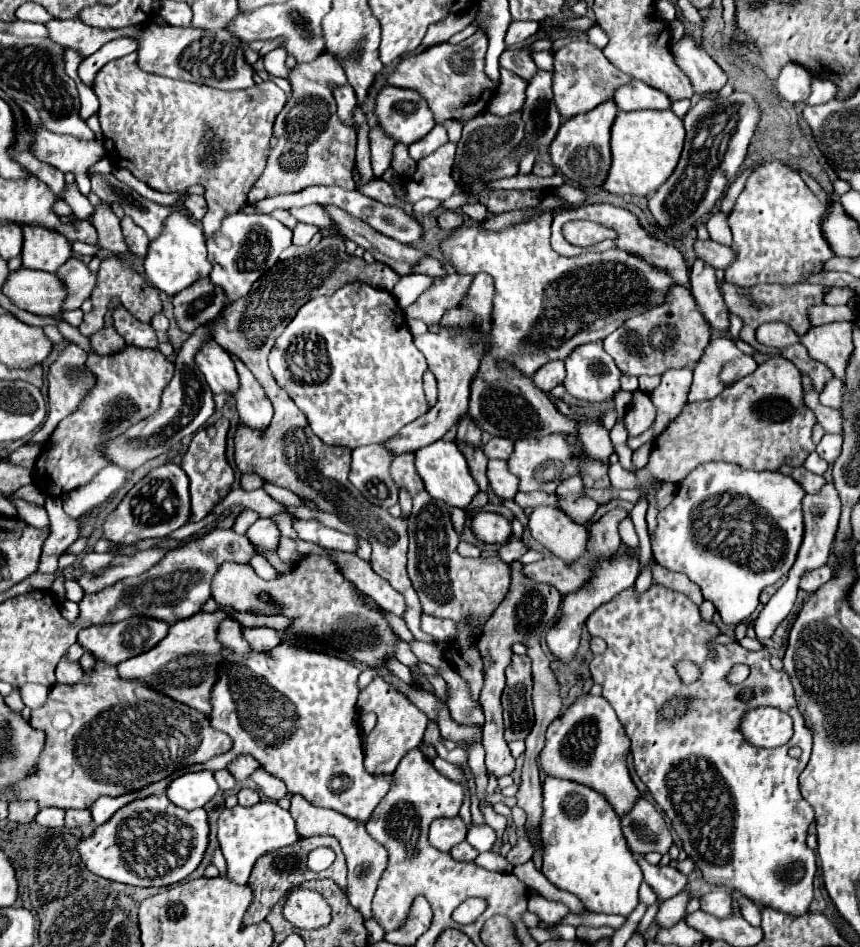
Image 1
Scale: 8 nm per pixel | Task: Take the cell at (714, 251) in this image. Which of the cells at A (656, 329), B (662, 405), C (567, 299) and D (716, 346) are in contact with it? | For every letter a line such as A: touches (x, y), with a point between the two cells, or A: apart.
A: apart
B: apart
C: apart
D: apart

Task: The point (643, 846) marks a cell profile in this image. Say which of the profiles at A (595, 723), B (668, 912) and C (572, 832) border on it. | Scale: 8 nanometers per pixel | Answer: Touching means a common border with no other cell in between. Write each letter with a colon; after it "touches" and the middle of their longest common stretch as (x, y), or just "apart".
A: touches (632, 806)
B: apart
C: touches (624, 838)

